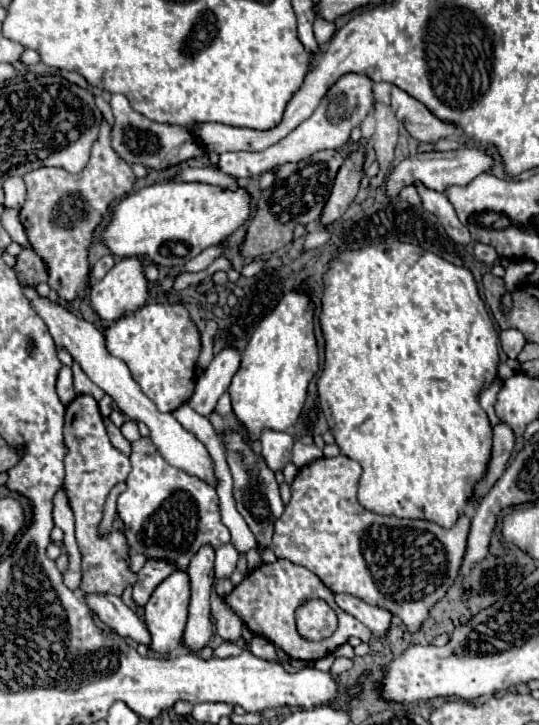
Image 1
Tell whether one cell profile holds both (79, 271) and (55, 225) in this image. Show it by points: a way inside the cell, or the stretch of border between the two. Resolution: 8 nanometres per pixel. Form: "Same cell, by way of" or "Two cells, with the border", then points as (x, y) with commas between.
Same cell, by way of (75, 245)

